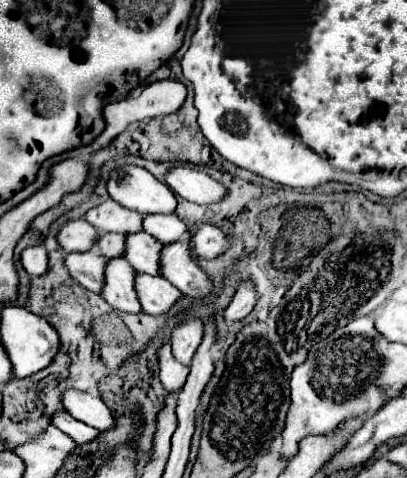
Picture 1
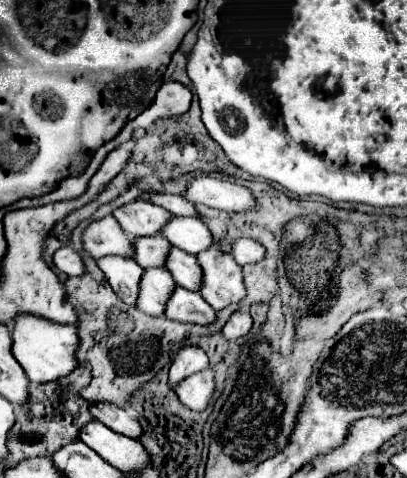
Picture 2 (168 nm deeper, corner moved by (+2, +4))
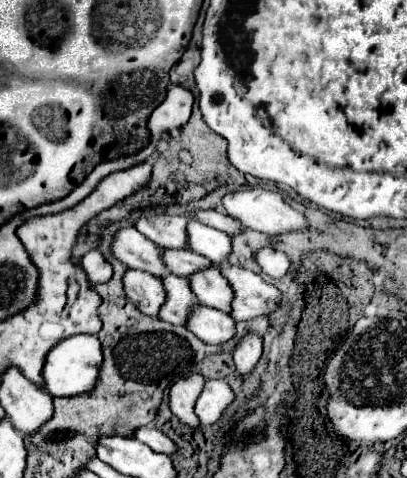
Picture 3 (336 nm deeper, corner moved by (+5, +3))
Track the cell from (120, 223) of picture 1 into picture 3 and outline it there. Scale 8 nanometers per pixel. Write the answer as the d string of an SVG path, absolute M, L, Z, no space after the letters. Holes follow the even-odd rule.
M147 214L141 216L137 222L137 230L149 236L161 248L175 248L175 250L189 250L189 236L187 236L187 218L185 216L171 216L171 214Z

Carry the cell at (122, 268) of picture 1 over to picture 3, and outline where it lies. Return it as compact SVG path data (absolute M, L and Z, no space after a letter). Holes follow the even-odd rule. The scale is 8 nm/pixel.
M169 274L169 278L163 278L163 282L165 290L169 290L169 302L165 302L165 306L161 308L159 318L175 326L185 326L193 306L197 306L199 300L193 294L187 278Z

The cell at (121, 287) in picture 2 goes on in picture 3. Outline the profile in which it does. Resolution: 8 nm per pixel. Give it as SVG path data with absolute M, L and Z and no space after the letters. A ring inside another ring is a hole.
M127 270L125 274L125 292L129 300L147 316L157 318L161 306L167 300L167 290L159 278L139 270Z

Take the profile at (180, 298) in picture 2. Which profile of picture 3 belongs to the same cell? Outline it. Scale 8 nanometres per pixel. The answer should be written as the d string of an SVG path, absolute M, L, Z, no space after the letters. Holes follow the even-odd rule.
M197 306L187 322L187 328L205 344L221 346L235 336L235 320L209 306Z

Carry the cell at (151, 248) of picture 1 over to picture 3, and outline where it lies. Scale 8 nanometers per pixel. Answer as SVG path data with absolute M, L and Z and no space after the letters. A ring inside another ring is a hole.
M217 268L201 270L201 274L193 274L193 278L189 278L189 282L203 306L217 308L225 314L231 312L231 302L233 302L235 292L233 292L229 280Z

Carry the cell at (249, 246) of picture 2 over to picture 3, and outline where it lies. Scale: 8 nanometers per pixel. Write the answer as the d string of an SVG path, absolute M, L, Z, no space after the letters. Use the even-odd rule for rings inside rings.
M267 248L267 250L261 250L257 254L257 262L259 266L263 268L263 272L271 278L283 278L289 268L291 268L291 260L287 258L287 254L279 252L279 250L273 250L273 248Z

